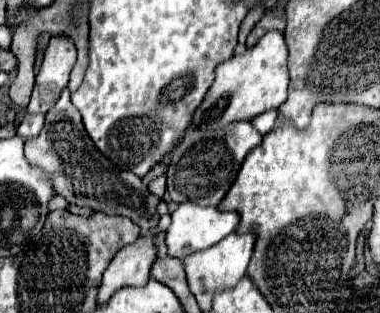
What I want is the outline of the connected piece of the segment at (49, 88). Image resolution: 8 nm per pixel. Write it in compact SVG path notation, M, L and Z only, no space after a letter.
M52 37L42 67L36 75L30 105L26 107L24 115L46 113L58 101L62 89L68 85L68 77L74 63L76 63L74 43L68 37Z

